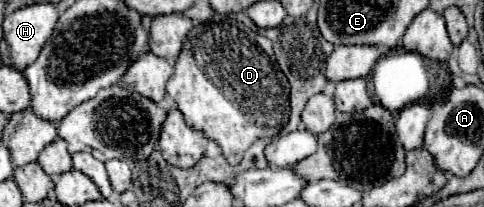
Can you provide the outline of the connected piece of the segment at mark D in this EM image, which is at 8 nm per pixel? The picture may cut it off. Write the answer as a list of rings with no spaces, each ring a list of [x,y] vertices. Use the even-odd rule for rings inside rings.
[[[220,19],[220,21],[206,21],[196,23],[188,37],[184,39],[184,49],[176,59],[174,75],[168,79],[166,85],[168,95],[176,101],[178,109],[182,111],[186,123],[190,123],[194,129],[200,129],[216,141],[222,147],[224,157],[230,165],[238,165],[242,161],[244,151],[256,141],[256,139],[268,139],[282,131],[282,127],[288,123],[290,105],[288,105],[288,79],[280,71],[274,53],[272,43],[246,27],[244,23],[236,19]]]

